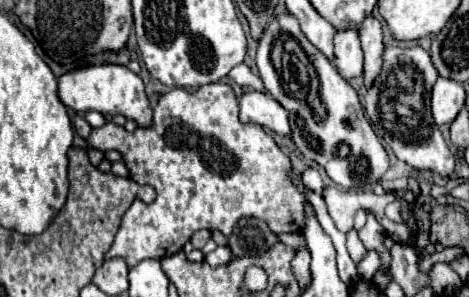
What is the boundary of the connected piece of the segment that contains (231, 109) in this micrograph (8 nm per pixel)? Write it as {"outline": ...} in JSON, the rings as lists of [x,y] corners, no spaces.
{"outline":[[[211,82],[211,84],[199,86],[197,92],[185,92],[185,88],[173,88],[171,92],[163,94],[163,96],[159,98],[159,102],[157,102],[157,112],[153,110],[153,122],[151,122],[151,126],[139,128],[139,130],[135,130],[135,132],[127,132],[123,126],[117,126],[117,124],[113,124],[113,122],[105,122],[101,128],[93,128],[93,132],[91,132],[91,136],[89,136],[87,142],[89,142],[91,146],[103,148],[103,152],[107,152],[107,150],[117,150],[117,152],[121,152],[121,154],[123,154],[123,162],[127,164],[127,168],[129,168],[129,172],[131,172],[131,178],[133,178],[137,184],[149,184],[149,186],[153,186],[155,192],[157,192],[157,198],[155,198],[151,204],[145,204],[143,200],[135,198],[135,202],[129,206],[129,210],[125,212],[125,216],[123,216],[123,220],[121,220],[121,228],[119,228],[119,232],[117,232],[117,236],[115,236],[115,242],[113,242],[111,250],[107,252],[105,260],[111,260],[111,258],[119,256],[119,258],[123,258],[123,260],[127,262],[129,268],[133,268],[135,264],[139,264],[139,262],[145,260],[145,258],[165,258],[165,256],[171,256],[171,254],[179,252],[179,250],[185,246],[185,242],[191,238],[191,234],[197,232],[199,228],[207,228],[207,230],[215,230],[215,228],[217,228],[217,230],[221,230],[225,236],[229,236],[231,230],[233,230],[233,226],[235,226],[235,222],[237,222],[241,216],[253,216],[253,218],[265,220],[265,222],[269,224],[271,232],[275,232],[275,234],[279,234],[279,232],[299,232],[299,230],[303,228],[303,224],[305,224],[305,214],[303,214],[305,198],[303,198],[303,194],[291,184],[291,180],[287,178],[287,170],[291,168],[289,158],[279,150],[279,146],[275,144],[275,140],[273,140],[259,124],[243,124],[243,122],[239,120],[239,96],[235,94],[235,90],[233,90],[231,84],[219,84],[219,82],[213,84],[213,82]]]}

